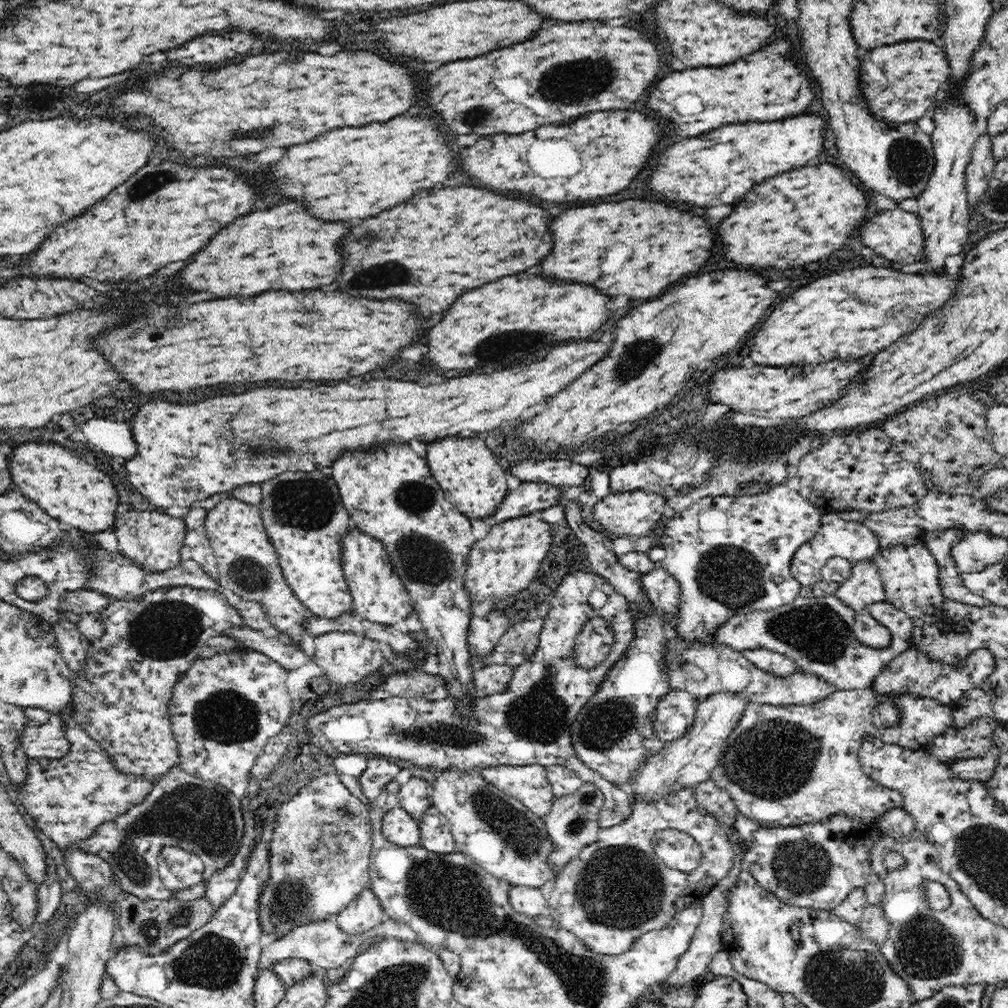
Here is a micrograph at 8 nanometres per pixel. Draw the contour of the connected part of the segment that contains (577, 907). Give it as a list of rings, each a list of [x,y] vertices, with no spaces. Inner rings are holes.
[[[684,788],[676,794],[669,794],[661,801],[650,804],[635,800],[632,803],[633,813],[625,823],[600,829],[597,839],[583,848],[574,860],[567,862],[557,876],[547,900],[549,904],[547,915],[551,920],[561,929],[572,932],[594,954],[620,956],[628,952],[645,932],[660,930],[672,922],[676,912],[699,905],[701,898],[708,894],[708,890],[732,866],[734,842],[730,843],[724,837],[724,831],[716,825],[716,819],[712,815],[700,810],[694,796],[693,789]],[[666,828],[683,830],[695,838],[701,850],[701,860],[694,870],[682,873],[669,869],[655,854],[652,838],[659,830]]]

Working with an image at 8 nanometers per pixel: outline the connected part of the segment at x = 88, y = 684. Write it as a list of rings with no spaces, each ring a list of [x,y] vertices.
[[[192,587],[162,589],[131,601],[113,599],[101,613],[104,632],[91,641],[85,662],[74,672],[71,718],[102,747],[119,774],[134,780],[148,780],[153,786],[179,764],[178,743],[173,737],[168,706],[172,702],[173,688],[200,659],[211,637],[241,624],[240,615],[220,595],[220,590]]]

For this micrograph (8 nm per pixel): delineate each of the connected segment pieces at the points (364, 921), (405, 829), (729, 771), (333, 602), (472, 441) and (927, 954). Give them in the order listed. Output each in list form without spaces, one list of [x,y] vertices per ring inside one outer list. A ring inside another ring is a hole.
[[[368,886],[340,910],[337,922],[346,932],[356,934],[382,922],[384,913],[379,897]]]
[[[398,806],[383,814],[383,835],[401,847],[418,847],[421,844],[419,818]]]
[[[870,688],[838,690],[832,698],[810,706],[747,704],[728,740],[722,745],[718,764],[711,773],[711,780],[731,794],[740,815],[764,829],[826,823],[839,818],[840,815],[854,819],[856,823],[874,823],[891,808],[902,807],[903,798],[900,793],[882,787],[864,773],[859,761],[859,748],[864,735],[875,733],[887,742],[899,742],[902,746],[920,751],[929,737],[936,736],[949,725],[955,724],[951,707],[934,700],[904,695],[902,723],[899,727],[881,729],[873,723],[873,711],[877,704],[877,696],[872,694]]]
[[[320,470],[312,472],[283,472],[282,474],[272,478],[272,480],[261,483],[261,487],[263,490],[263,497],[260,507],[261,511],[263,512],[263,519],[267,527],[267,533],[271,537],[271,541],[275,544],[284,576],[287,578],[286,582],[290,585],[290,588],[293,588],[295,590],[296,596],[298,596],[304,604],[307,604],[308,608],[321,619],[338,620],[347,618],[347,616],[350,615],[356,615],[353,596],[351,595],[351,589],[348,586],[343,563],[344,557],[346,556],[347,534],[352,531],[352,528],[355,528],[355,526],[351,522],[351,513],[348,512],[348,509],[343,505],[341,492],[336,480],[334,480],[334,477],[322,474]]]
[[[471,435],[430,443],[427,446],[427,460],[447,499],[469,519],[487,522],[499,511],[510,490],[503,461],[494,456],[484,439],[478,438],[478,435]]]
[[[916,825],[912,832],[902,837],[887,836],[885,833],[878,834],[878,840],[868,850],[870,861],[868,874],[878,876],[886,889],[880,906],[889,923],[889,931],[880,949],[894,974],[908,985],[913,1002],[927,999],[945,985],[972,984],[972,982],[962,982],[962,978],[958,976],[960,970],[950,970],[950,950],[948,948],[950,946],[954,948],[952,950],[954,956],[960,956],[962,950],[958,948],[954,938],[948,936],[946,928],[938,922],[940,911],[932,912],[925,899],[924,889],[920,885],[924,878],[938,880],[947,886],[950,894],[954,894],[958,902],[966,902],[966,908],[975,905],[968,898],[967,893],[960,888],[959,881],[943,872],[935,847],[936,845],[928,840],[926,833]],[[890,848],[900,851],[907,857],[907,862],[909,862],[907,867],[896,872],[886,871],[883,856],[884,852]]]

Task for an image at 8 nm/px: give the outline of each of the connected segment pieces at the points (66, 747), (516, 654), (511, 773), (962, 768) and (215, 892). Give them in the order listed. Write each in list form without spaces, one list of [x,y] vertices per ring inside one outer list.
[[[54,713],[46,724],[39,727],[28,726],[23,730],[23,749],[29,758],[62,758],[71,749],[66,729],[62,716]]]
[[[532,616],[509,625],[498,644],[498,650],[488,658],[486,665],[508,664],[514,668],[526,664],[540,648],[540,636],[546,616]]]
[[[541,764],[498,765],[485,767],[484,777],[500,790],[518,796],[534,812],[545,817],[551,812],[556,796]]]
[[[994,746],[986,756],[970,760],[959,760],[958,763],[954,763],[951,766],[950,770],[957,780],[982,783],[988,781],[993,774],[997,760],[998,751]]]
[[[233,863],[228,865],[222,873],[216,873],[208,882],[204,882],[207,887],[206,897],[214,907],[214,912],[222,909],[228,899],[235,895],[241,878],[242,874],[238,873],[238,867]]]

